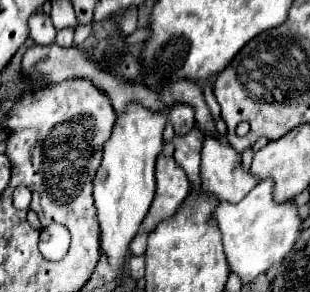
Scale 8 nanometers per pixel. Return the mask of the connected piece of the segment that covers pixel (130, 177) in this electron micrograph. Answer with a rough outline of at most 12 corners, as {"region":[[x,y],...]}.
{"region":[[131,101],[93,181],[101,249],[129,255],[155,195],[167,113]]}

